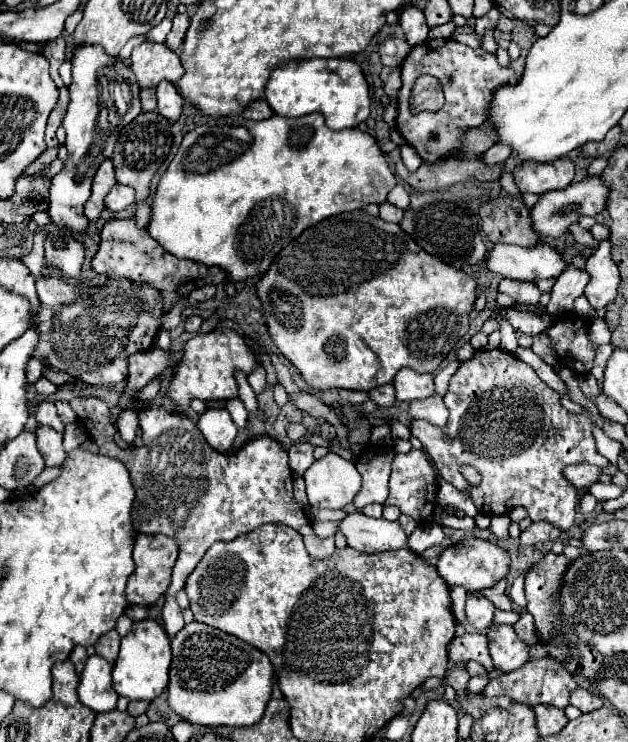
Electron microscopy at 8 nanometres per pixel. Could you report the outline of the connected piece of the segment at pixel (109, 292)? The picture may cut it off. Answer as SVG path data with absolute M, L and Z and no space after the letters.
M44 276L36 282L36 288L38 288L40 302L42 302L40 316L36 316L36 324L40 324L40 348L36 350L36 358L40 358L46 366L54 366L62 372L68 372L70 376L78 378L80 382L86 382L86 384L92 384L92 386L100 386L100 384L102 386L116 386L116 384L124 382L126 376L128 376L126 358L130 354L136 354L136 352L152 346L154 340L156 340L156 332L160 328L160 316L162 316L162 298L160 298L160 292L146 282L132 282L128 278L114 278L114 276L96 276L96 278L90 278L90 280L82 280L82 286L80 286L76 282L66 282L66 280L56 278L56 276Z

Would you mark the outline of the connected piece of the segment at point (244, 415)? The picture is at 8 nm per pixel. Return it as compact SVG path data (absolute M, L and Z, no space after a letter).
M240 398L230 400L230 402L226 404L226 410L230 412L230 416L232 416L232 420L234 420L236 428L238 428L238 430L242 430L242 428L246 426L246 420L248 420L248 412L246 412L246 408L244 408L242 400L240 400Z

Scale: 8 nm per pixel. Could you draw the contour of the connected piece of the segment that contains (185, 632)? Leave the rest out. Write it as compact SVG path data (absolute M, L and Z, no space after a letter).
M200 622L186 624L172 638L168 706L198 726L254 726L272 696L274 670L264 652Z

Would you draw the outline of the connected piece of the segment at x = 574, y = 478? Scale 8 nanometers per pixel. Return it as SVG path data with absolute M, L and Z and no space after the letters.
M574 464L564 470L564 476L568 476L568 480L576 488L590 488L592 484L596 484L600 480L602 468L590 466L590 464Z

